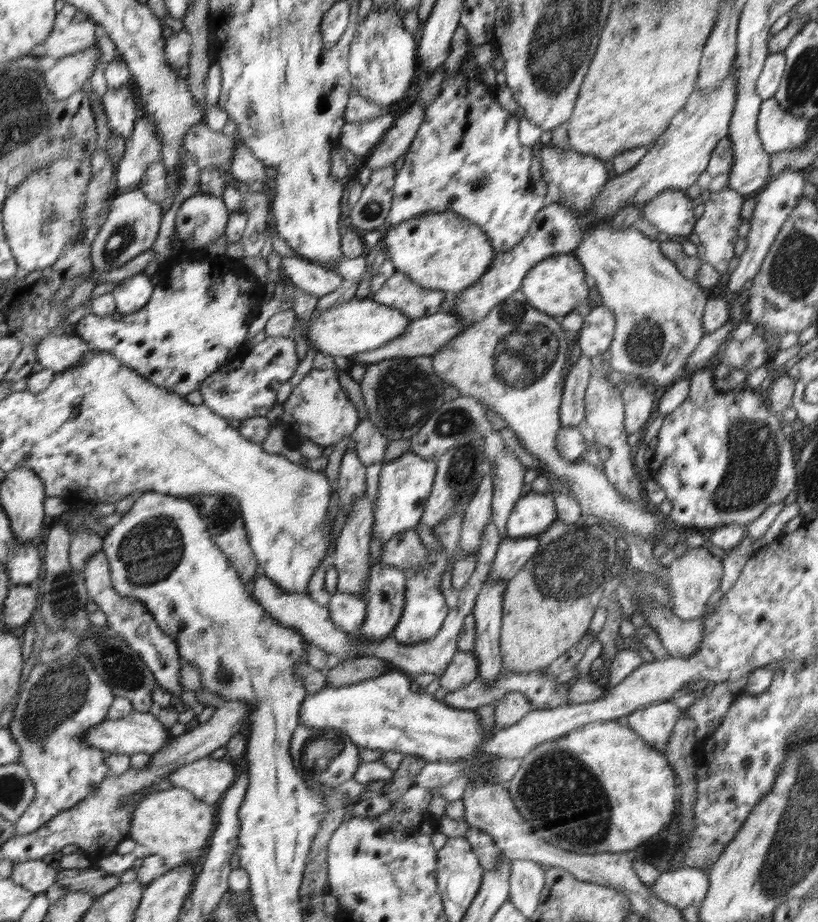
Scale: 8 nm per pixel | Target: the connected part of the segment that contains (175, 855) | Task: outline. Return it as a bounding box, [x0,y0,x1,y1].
[132,786,218,888]

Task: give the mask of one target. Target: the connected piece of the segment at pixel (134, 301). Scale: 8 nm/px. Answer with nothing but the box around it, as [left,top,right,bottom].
[111,273,155,315]

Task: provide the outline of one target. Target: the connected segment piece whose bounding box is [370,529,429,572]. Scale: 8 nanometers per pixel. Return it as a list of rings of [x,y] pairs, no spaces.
[[[413,529],[396,533],[396,536],[389,538],[385,542],[381,558],[371,560],[372,568],[374,565],[392,565],[397,569],[408,570],[410,567],[419,567],[427,559],[428,548],[424,547],[419,534]]]

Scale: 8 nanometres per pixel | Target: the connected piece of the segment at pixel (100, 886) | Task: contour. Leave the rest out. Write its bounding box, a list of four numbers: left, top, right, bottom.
[57,865,120,898]

